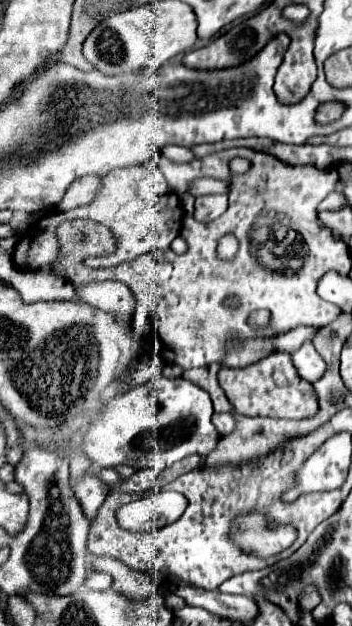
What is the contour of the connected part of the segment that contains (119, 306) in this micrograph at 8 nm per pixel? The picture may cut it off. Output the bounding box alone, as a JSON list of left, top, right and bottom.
[77,281,135,321]

